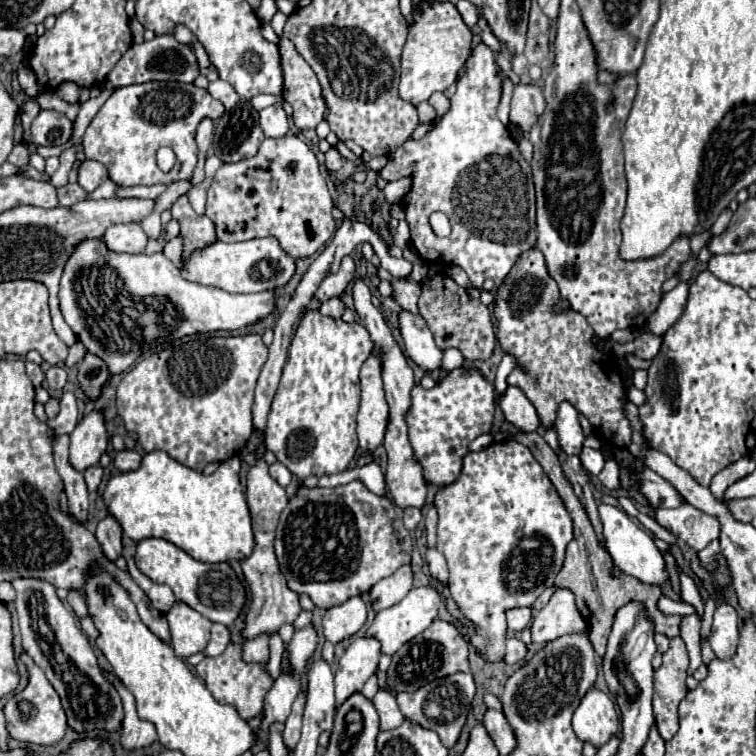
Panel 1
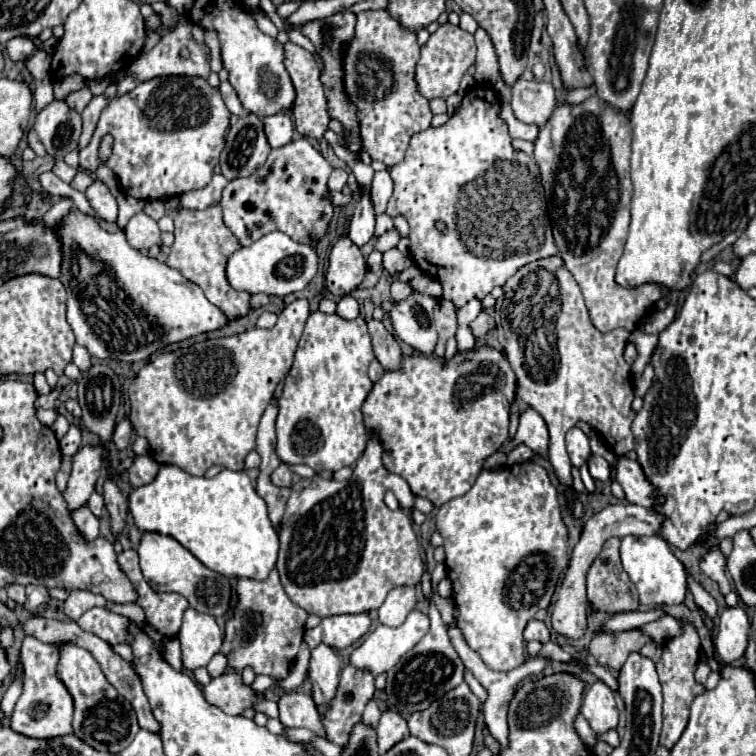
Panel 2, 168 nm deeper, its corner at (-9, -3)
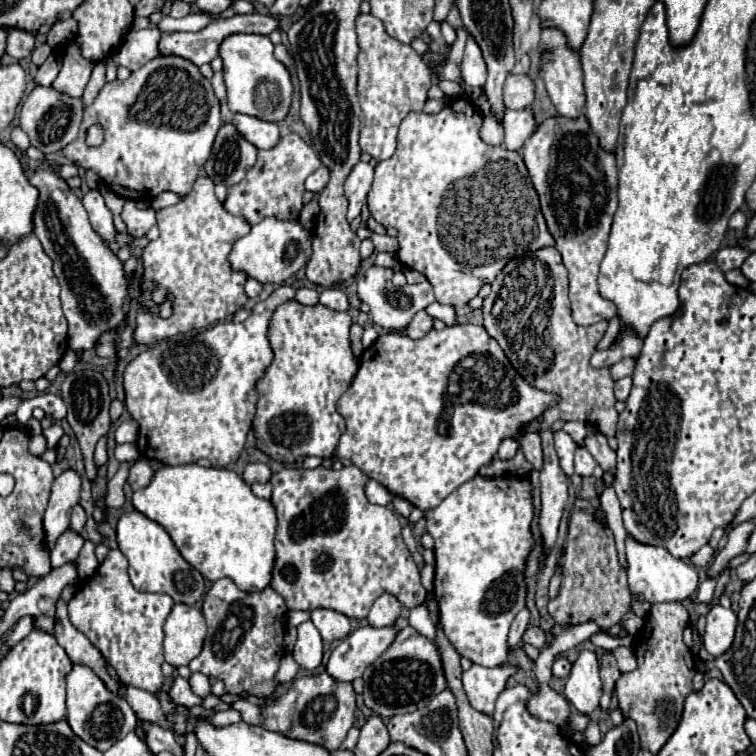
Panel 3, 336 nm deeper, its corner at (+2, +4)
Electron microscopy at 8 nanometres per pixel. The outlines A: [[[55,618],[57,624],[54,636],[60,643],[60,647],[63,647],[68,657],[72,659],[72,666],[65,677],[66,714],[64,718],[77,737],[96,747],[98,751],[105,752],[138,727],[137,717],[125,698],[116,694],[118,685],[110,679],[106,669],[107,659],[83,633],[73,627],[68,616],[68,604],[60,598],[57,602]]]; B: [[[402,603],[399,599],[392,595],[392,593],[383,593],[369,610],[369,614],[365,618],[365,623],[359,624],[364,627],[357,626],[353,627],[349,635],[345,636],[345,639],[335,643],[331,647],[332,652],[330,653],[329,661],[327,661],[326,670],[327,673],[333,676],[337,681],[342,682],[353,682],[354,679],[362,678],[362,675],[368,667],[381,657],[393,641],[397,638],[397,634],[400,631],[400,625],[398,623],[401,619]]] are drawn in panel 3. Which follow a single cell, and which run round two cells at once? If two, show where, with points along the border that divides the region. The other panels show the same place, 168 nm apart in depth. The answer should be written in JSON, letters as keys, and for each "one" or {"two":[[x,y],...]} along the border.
{"A":{"two":[[72,662],[86,664],[115,693]]},"B":{"two":[[365,623],[377,627],[385,626],[392,622],[397,623]]}}

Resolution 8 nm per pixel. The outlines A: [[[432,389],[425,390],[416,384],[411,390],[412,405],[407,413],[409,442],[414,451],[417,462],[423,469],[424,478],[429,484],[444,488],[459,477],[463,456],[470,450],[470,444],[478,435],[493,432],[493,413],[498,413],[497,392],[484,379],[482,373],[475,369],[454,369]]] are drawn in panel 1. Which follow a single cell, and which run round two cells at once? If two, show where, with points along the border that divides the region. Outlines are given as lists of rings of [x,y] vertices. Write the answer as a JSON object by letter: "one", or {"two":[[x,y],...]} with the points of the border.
{"A":"one"}

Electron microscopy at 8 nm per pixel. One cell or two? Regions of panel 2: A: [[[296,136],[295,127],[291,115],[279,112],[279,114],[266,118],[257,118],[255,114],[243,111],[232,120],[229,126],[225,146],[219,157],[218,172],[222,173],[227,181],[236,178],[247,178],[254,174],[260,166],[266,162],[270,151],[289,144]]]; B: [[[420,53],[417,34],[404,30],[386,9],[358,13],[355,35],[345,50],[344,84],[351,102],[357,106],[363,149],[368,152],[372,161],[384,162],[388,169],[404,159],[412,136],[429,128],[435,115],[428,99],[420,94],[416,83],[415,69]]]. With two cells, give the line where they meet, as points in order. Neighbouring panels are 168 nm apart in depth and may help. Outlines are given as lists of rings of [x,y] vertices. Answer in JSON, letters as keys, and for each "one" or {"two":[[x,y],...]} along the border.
{"A":{"two":[[263,119],[263,134],[272,149]]},"B":"one"}

